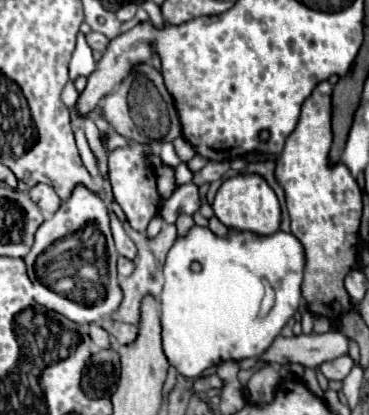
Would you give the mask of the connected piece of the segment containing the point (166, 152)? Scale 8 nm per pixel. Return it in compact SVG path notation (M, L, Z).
M163 142L163 144L161 144L161 154L159 154L159 158L161 158L165 164L173 166L173 168L181 162L181 158L177 156L177 152L175 152L175 148L173 148L171 142Z

